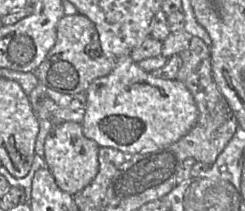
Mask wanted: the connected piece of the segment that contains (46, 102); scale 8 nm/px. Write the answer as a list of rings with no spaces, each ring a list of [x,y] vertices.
[[[48,89],[36,112],[40,120],[40,129],[35,143],[35,155],[43,158],[45,139],[55,125],[63,122],[81,124],[86,105],[86,93],[67,95]]]

